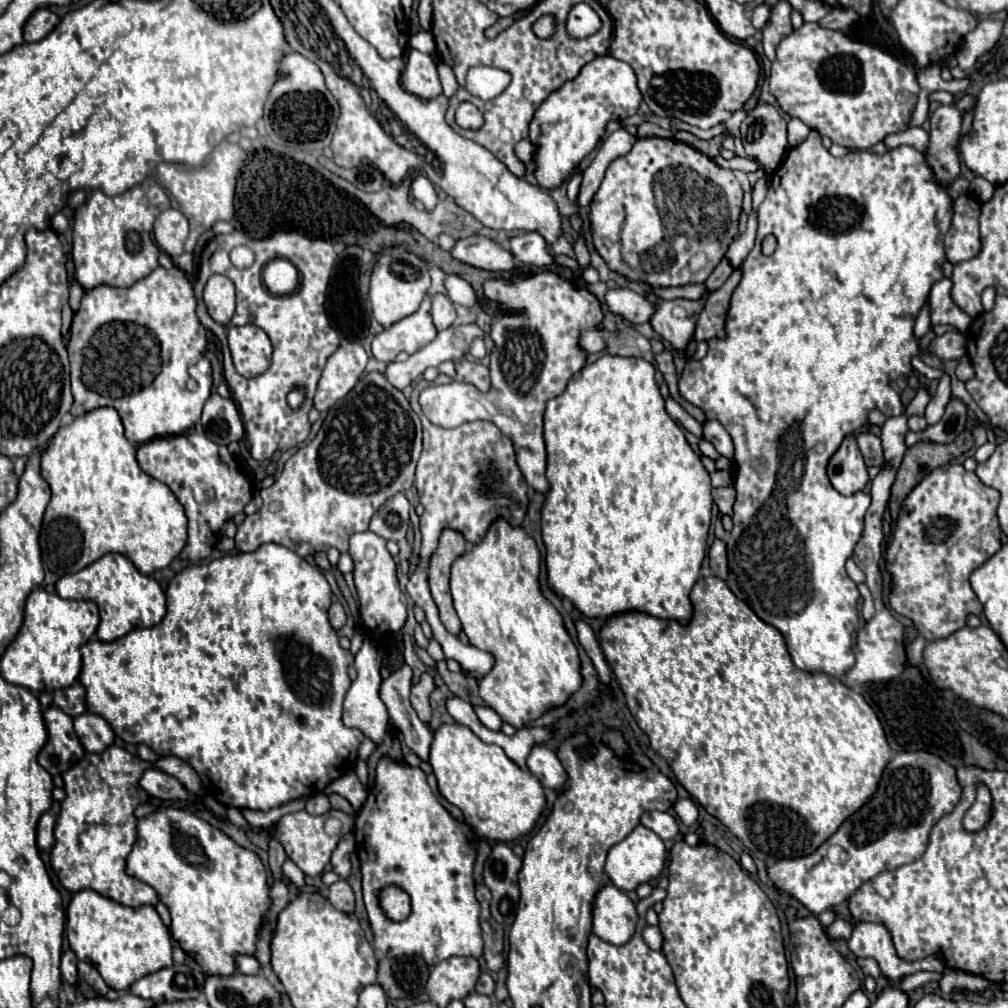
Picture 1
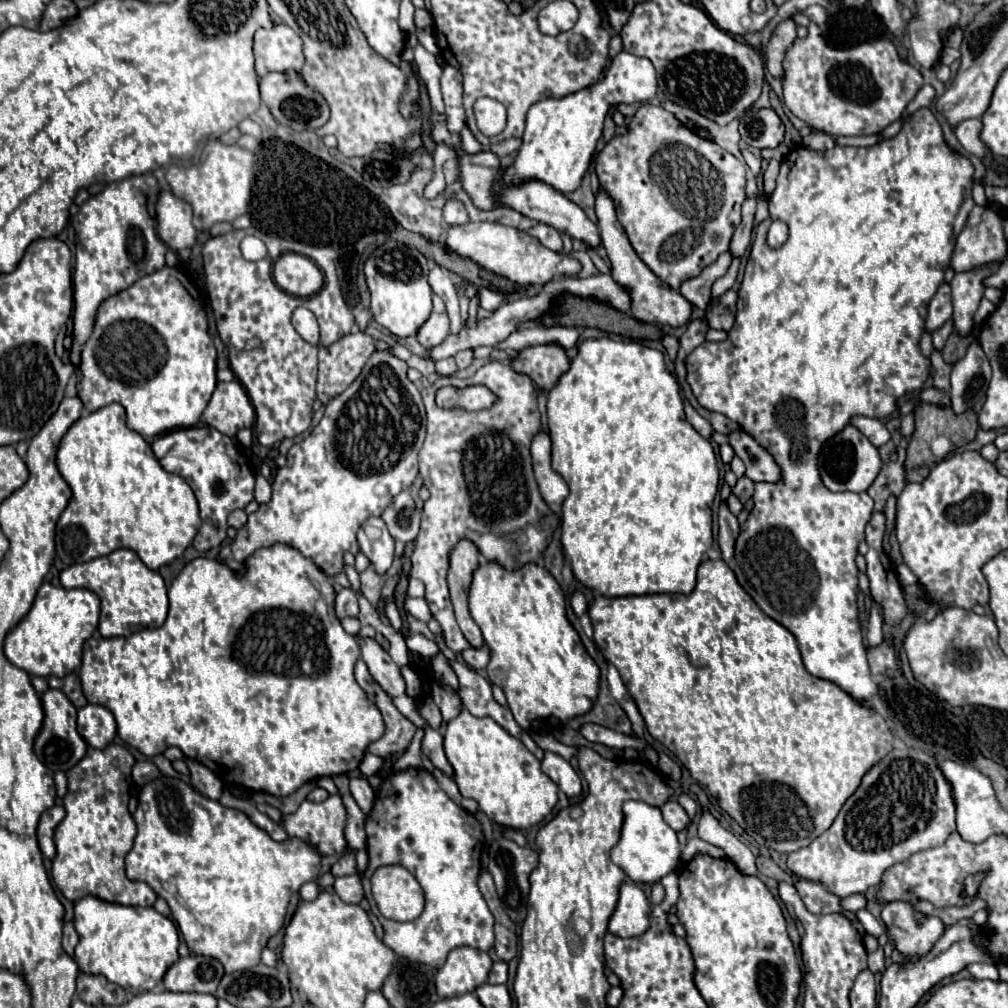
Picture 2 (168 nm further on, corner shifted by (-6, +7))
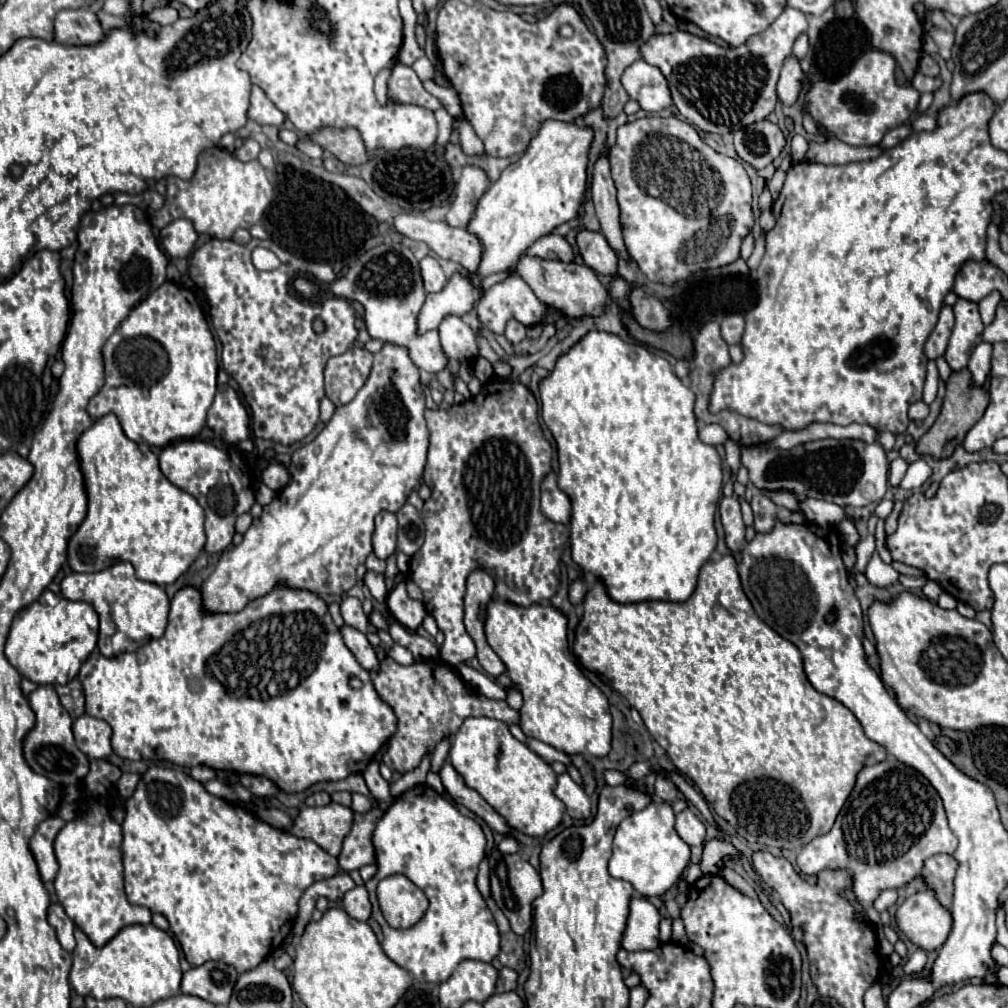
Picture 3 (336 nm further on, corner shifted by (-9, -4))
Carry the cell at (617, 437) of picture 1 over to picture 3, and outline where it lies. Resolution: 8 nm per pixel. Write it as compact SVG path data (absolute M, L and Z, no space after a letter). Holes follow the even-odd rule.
M590 331L582 337L568 353L564 353L554 371L540 381L540 399L542 399L542 419L554 435L558 449L558 487L572 501L572 519L570 519L570 545L572 559L586 573L594 573L606 587L608 597L616 603L640 603L640 601L686 601L696 589L696 577L700 567L710 559L716 549L716 531L714 515L720 501L723 472L722 459L718 457L712 445L706 445L698 439L696 417L694 417L694 393L674 375L670 363L658 355L652 355L644 345L624 343L620 337L600 331Z

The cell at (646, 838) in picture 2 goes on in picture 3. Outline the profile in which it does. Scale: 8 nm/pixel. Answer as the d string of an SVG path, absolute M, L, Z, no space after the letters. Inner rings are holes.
M650 803L646 809L626 817L614 835L614 855L610 859L608 871L616 879L632 883L632 887L644 895L664 895L678 883L686 865L690 863L690 847L682 843L674 829L674 811L668 803Z

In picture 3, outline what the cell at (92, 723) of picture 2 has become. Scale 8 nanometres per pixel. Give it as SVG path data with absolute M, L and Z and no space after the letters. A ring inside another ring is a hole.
M82 715L74 721L72 729L78 749L90 759L104 759L112 753L112 745L110 745L112 727L106 721L90 715Z

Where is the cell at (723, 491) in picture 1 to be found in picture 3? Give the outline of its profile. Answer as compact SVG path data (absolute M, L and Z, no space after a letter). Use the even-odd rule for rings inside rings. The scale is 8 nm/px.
M760 491L754 493L750 505L754 511L754 529L756 531L770 531L770 527L774 527L776 519L782 519L786 523L806 523L806 519L802 519L802 515L794 515L792 511L786 511L786 509L774 505Z

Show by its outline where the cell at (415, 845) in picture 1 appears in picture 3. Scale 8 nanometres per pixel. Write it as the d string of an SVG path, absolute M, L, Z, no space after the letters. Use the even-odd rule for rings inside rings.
M418 787L416 791L400 795L388 807L374 829L372 843L376 849L378 871L366 883L366 889L370 893L372 917L380 923L384 933L382 949L394 963L408 969L418 981L442 983L452 975L454 967L458 967L462 959L490 963L500 953L500 933L496 921L476 887L486 837L474 819L464 817L436 791ZM392 873L406 875L426 893L430 901L424 917L410 929L388 927L378 909L376 885Z

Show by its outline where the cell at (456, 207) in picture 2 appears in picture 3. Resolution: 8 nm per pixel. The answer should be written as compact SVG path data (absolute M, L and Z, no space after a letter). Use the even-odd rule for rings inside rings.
M464 167L456 183L456 197L446 215L446 223L452 227L466 229L474 217L476 203L484 195L486 189L488 189L488 179L484 171L476 167Z

